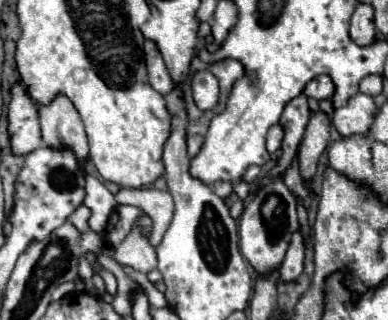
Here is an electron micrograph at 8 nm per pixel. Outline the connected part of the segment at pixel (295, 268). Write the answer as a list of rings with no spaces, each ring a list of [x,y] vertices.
[[[297,232],[297,236],[293,236],[293,244],[289,246],[289,252],[285,254],[285,260],[279,268],[279,282],[295,282],[299,278],[299,274],[303,272],[303,254],[305,254],[303,238],[301,238],[301,232]]]

